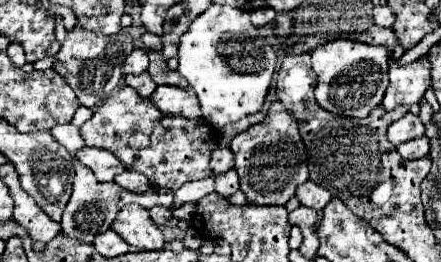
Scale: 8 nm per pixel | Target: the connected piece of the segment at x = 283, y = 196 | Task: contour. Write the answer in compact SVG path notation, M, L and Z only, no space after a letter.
M281 102L271 104L267 118L267 122L255 124L235 136L231 150L235 154L235 170L241 180L241 190L245 192L247 200L261 206L283 206L295 196L295 188L309 180L307 154L297 130L297 122Z

